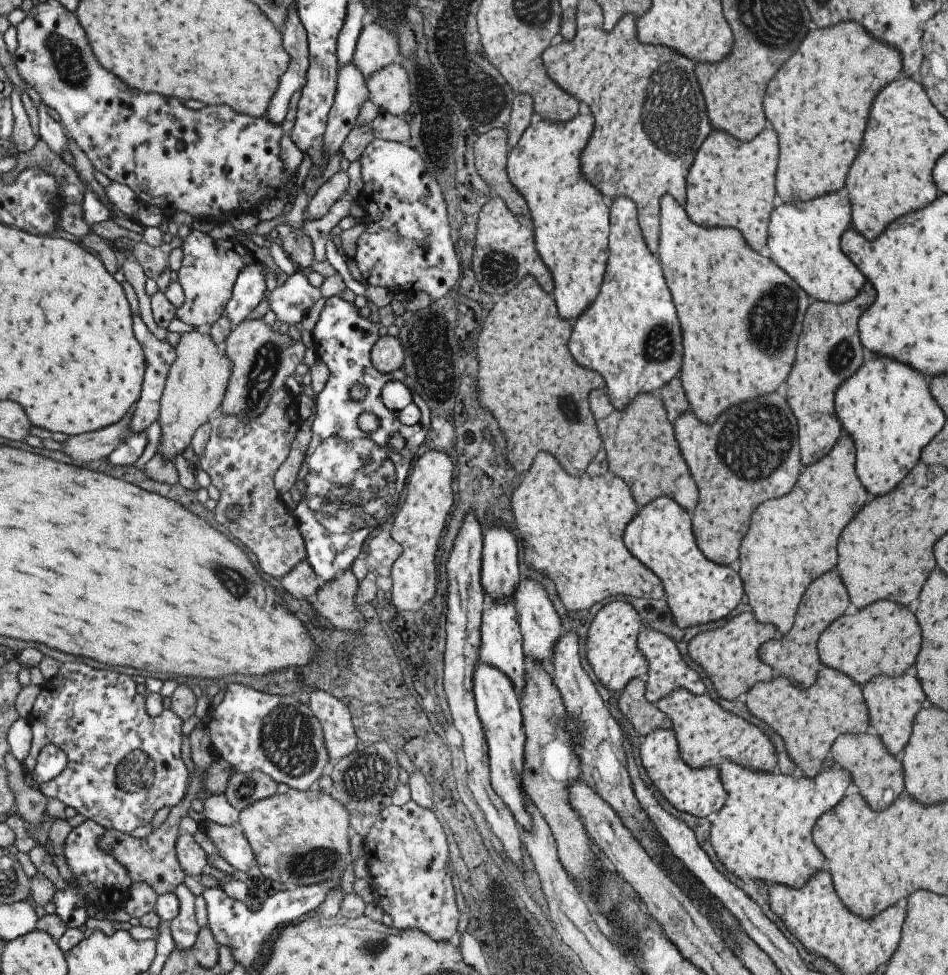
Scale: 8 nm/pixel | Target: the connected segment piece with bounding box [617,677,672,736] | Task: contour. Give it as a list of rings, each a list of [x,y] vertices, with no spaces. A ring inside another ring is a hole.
[[[635,677],[618,693],[618,708],[631,723],[635,734],[645,736],[655,729],[671,729],[672,722],[644,697],[644,677]]]

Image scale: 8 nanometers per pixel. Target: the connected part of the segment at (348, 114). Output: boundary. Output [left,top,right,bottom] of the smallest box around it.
[324,63,367,161]

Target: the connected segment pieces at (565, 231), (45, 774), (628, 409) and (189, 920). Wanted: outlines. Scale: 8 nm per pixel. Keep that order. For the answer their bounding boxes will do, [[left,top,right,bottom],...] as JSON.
[[506,114,609,321],[24,745,66,790],[588,389,697,511],[168,884,200,950]]

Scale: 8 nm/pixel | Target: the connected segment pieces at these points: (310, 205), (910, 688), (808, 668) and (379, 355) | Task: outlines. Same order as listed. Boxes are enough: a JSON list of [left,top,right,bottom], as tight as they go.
[[303,169,347,218],[861,674,925,757],[758,574,849,688],[371,334,403,373]]

